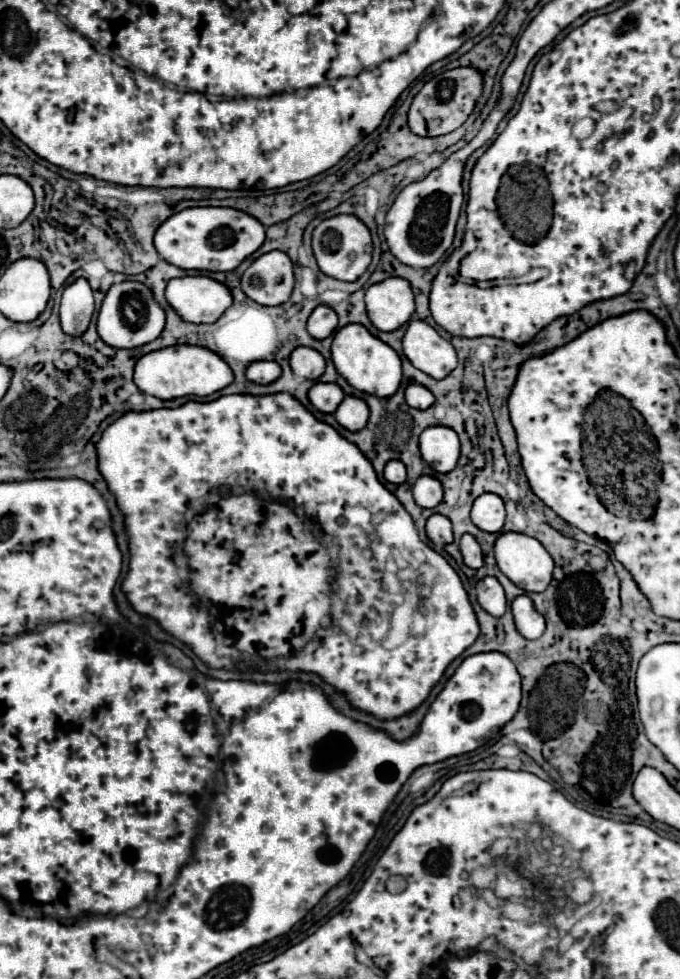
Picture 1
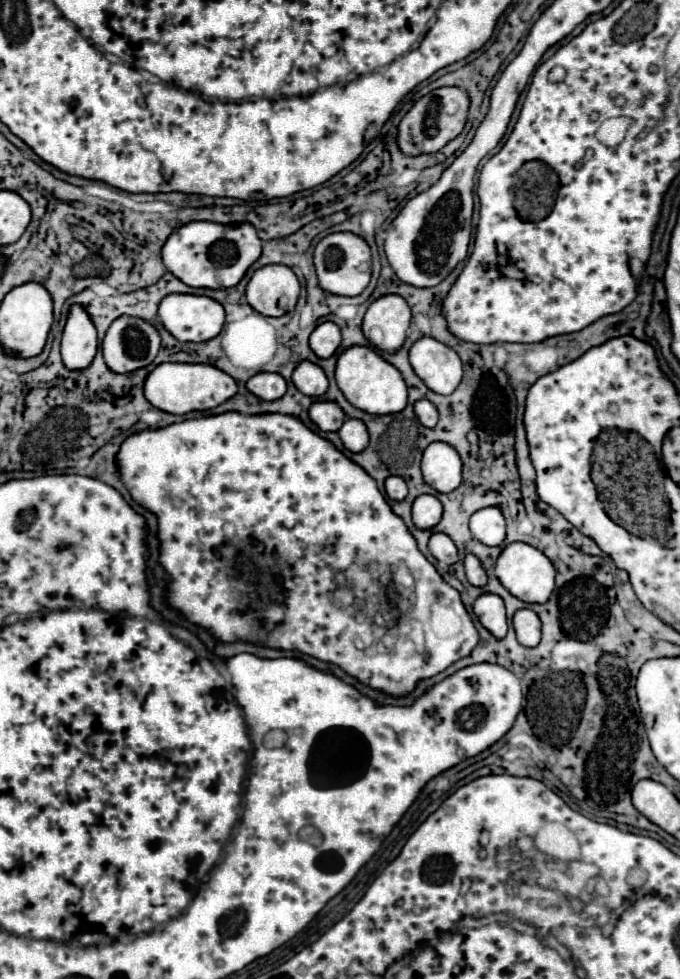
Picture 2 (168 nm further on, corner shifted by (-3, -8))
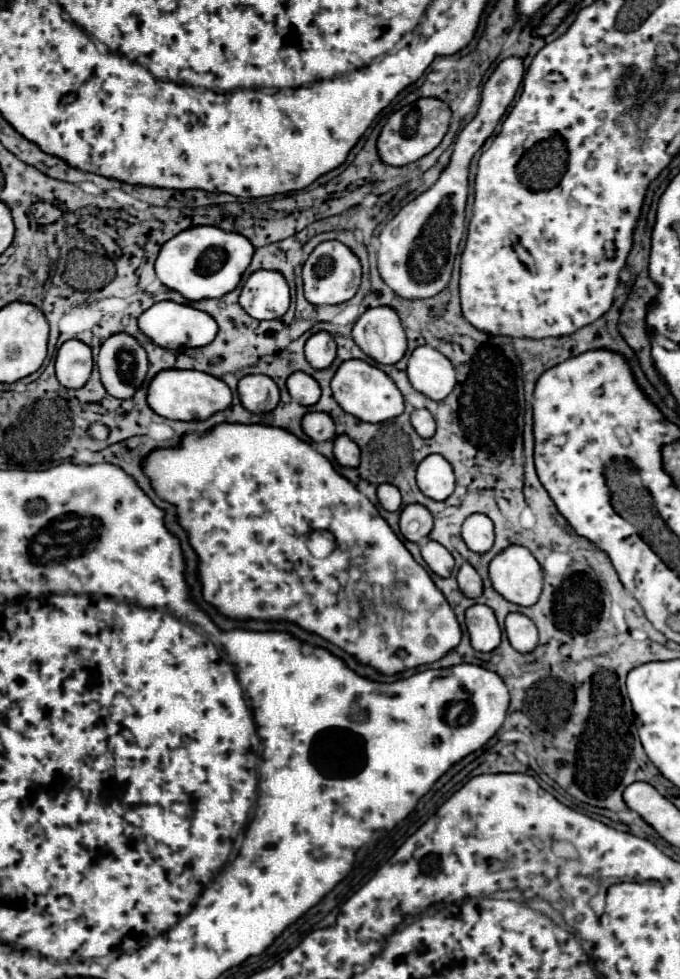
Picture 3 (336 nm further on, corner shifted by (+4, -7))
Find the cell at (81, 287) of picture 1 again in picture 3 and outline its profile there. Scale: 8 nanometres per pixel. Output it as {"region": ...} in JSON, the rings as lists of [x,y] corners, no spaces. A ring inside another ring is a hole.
{"region":[[[79,339],[65,341],[55,357],[57,379],[63,387],[77,389],[83,387],[93,369],[93,357],[87,343]]]}

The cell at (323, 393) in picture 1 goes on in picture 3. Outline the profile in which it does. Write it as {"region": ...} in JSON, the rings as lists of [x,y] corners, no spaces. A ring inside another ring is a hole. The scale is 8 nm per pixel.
{"region":[[[305,413],[303,417],[303,431],[313,439],[313,441],[331,441],[335,439],[335,425],[333,419],[327,413]]]}

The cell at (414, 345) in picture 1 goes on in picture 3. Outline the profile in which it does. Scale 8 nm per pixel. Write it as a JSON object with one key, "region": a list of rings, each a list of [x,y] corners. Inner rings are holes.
{"region":[[[431,345],[413,349],[407,361],[407,377],[417,391],[435,401],[445,399],[455,387],[455,369],[451,361]]]}

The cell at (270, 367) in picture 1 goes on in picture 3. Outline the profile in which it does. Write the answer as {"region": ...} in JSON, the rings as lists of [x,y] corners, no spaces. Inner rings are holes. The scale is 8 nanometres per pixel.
{"region":[[[245,375],[239,381],[239,397],[245,409],[251,413],[265,413],[273,411],[279,403],[279,387],[267,375]]]}

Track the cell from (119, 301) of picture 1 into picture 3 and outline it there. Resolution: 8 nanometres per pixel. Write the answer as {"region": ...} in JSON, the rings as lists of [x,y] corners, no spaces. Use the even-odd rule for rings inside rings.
{"region":[[[113,333],[99,351],[101,381],[113,397],[129,399],[147,375],[147,353],[129,333]]]}

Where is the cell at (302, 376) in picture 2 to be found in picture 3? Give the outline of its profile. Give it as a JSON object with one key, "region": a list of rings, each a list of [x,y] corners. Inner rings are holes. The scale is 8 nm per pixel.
{"region":[[[295,371],[293,375],[289,375],[289,379],[287,379],[287,389],[289,389],[289,393],[291,393],[291,397],[297,401],[297,403],[301,403],[301,405],[315,405],[317,401],[319,401],[319,397],[321,397],[321,387],[319,387],[319,383],[311,377],[311,375],[307,375],[307,373],[303,373],[303,371]]]}

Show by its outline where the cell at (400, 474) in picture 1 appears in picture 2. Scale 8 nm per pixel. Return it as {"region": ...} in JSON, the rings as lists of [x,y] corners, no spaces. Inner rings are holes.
{"region":[[[390,476],[386,480],[386,494],[388,494],[390,500],[398,500],[400,502],[400,500],[406,498],[408,486],[406,486],[406,482],[400,476]]]}

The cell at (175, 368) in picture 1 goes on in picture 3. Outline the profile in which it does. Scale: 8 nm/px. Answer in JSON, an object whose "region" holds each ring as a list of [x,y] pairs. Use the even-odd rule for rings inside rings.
{"region":[[[165,369],[153,377],[147,389],[149,407],[167,419],[191,421],[207,419],[217,411],[223,411],[231,405],[231,389],[221,379],[203,373],[203,371],[183,371],[183,369]]]}

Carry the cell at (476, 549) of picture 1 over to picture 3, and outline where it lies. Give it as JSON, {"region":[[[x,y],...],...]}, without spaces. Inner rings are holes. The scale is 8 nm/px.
{"region":[[[463,563],[459,573],[457,573],[457,581],[459,581],[459,587],[463,591],[465,597],[479,597],[483,593],[483,581],[479,577],[479,573],[469,565],[469,563]]]}

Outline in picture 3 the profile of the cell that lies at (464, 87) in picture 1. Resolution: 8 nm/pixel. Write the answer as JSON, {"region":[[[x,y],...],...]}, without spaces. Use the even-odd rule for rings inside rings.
{"region":[[[421,97],[413,105],[405,105],[403,109],[395,111],[389,117],[377,139],[377,149],[381,153],[381,159],[387,165],[407,165],[425,157],[441,143],[441,139],[447,133],[449,121],[451,121],[451,109],[445,101],[437,97]]]}

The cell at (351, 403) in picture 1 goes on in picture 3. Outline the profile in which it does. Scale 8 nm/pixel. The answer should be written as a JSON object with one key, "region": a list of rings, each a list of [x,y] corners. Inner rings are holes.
{"region":[[[343,433],[337,435],[333,441],[333,455],[345,467],[357,467],[359,465],[359,445],[353,439],[345,437]]]}

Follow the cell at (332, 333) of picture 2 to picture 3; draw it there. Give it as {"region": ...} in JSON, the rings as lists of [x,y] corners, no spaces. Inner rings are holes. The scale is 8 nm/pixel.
{"region":[[[319,331],[315,335],[311,335],[305,343],[305,355],[307,361],[315,367],[315,369],[325,369],[333,363],[337,353],[337,345],[333,335],[329,335],[327,331]]]}

